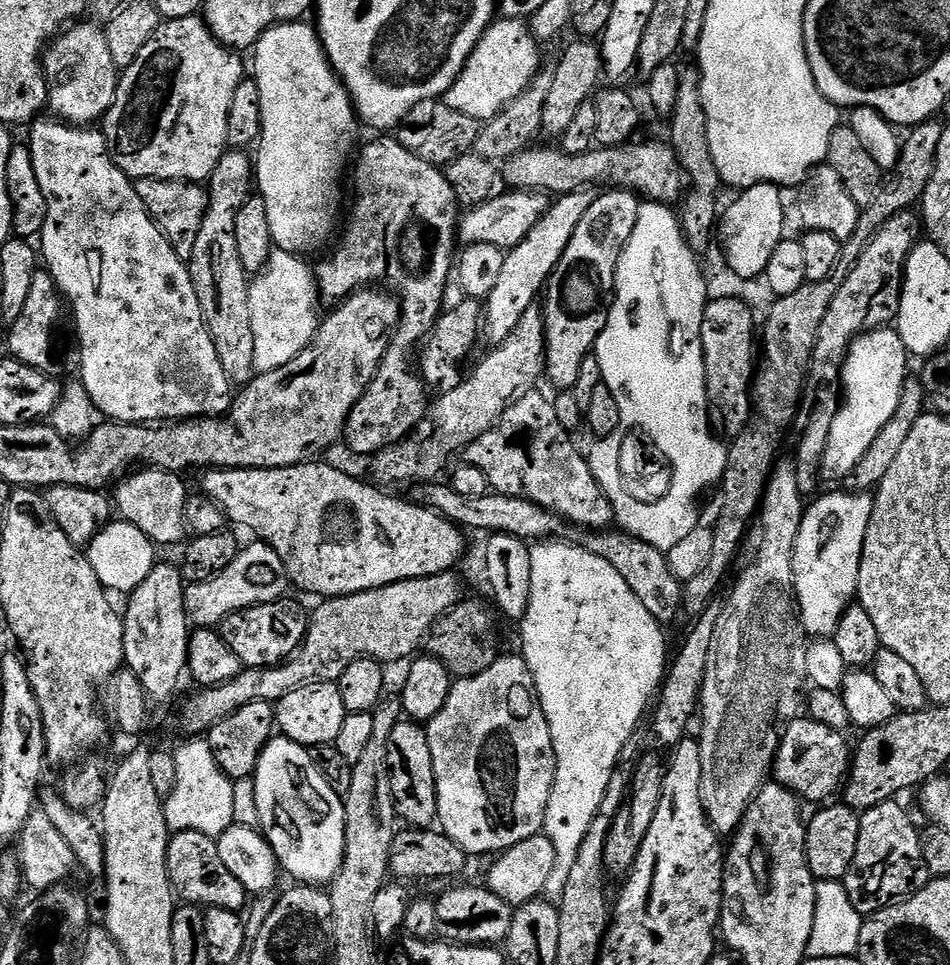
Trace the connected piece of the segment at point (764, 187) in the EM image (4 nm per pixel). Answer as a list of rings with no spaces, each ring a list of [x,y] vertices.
[[[756,184],[743,189],[739,196],[719,217],[716,240],[721,244],[728,265],[746,279],[767,273],[770,257],[785,237],[784,204],[781,189],[774,184]]]

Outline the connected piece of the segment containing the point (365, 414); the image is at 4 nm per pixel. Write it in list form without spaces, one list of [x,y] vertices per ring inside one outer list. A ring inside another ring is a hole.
[[[396,138],[376,140],[362,148],[354,160],[356,188],[360,191],[360,197],[348,216],[348,229],[340,245],[333,250],[332,256],[326,257],[320,265],[315,265],[314,277],[319,295],[331,302],[339,302],[369,286],[380,285],[395,294],[400,302],[400,323],[378,366],[376,377],[364,391],[364,397],[354,406],[344,426],[343,443],[348,443],[350,451],[368,458],[383,448],[389,448],[391,444],[407,440],[419,428],[420,421],[430,407],[426,385],[414,367],[414,353],[441,314],[444,287],[448,284],[448,275],[454,272],[452,240],[454,244],[458,236],[458,201],[447,175],[437,165],[416,157]]]

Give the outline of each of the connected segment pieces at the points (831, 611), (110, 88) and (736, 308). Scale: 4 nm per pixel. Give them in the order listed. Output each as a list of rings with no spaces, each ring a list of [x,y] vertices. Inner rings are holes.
[[[828,492],[817,495],[804,509],[804,517],[794,542],[792,590],[801,628],[812,638],[832,638],[849,605],[857,599],[858,570],[862,562],[862,546],[866,542],[866,526],[870,524],[873,497],[867,492]]]
[[[76,22],[67,30],[61,31],[55,40],[47,45],[42,57],[42,71],[48,82],[49,109],[53,108],[55,115],[61,121],[73,126],[92,126],[101,119],[108,107],[114,102],[116,85],[118,83],[118,69],[116,63],[110,58],[110,46],[104,37],[104,28],[92,22]]]
[[[709,300],[702,318],[704,369],[708,383],[708,406],[712,430],[721,438],[735,438],[749,421],[749,391],[754,379],[752,360],[753,309],[740,300]]]

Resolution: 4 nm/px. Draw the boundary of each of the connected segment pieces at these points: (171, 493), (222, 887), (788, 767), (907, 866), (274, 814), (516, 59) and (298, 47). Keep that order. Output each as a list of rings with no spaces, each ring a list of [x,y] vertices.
[[[144,466],[127,473],[115,485],[117,488],[116,496],[114,495],[114,508],[119,519],[132,523],[138,530],[142,530],[146,538],[152,540],[156,546],[176,543],[179,545],[185,539],[184,511],[190,497],[190,490],[184,486],[184,479],[183,475],[151,466]]]
[[[198,831],[173,833],[168,842],[167,868],[175,895],[189,905],[200,908],[227,909],[231,912],[248,900],[245,888],[234,878],[227,875],[217,849],[208,851],[210,838]]]
[[[809,718],[791,721],[783,732],[784,737],[779,737],[776,746],[776,759],[772,762],[771,771],[774,773],[775,783],[796,793],[801,801],[809,800],[816,804],[812,806],[831,801],[835,797],[832,795],[841,791],[850,767],[850,744],[848,748],[844,741],[845,733]]]
[[[891,799],[863,812],[858,850],[854,850],[854,862],[850,862],[850,870],[842,881],[848,895],[847,907],[861,912],[864,918],[925,888],[930,879],[926,862],[922,862],[921,829],[916,828],[907,810],[896,803],[900,802]]]
[[[277,735],[262,750],[250,785],[256,803],[255,823],[273,848],[279,867],[301,885],[328,886],[344,857],[344,802],[341,793],[328,785],[312,756],[303,744]]]
[[[497,19],[482,34],[478,46],[474,46],[462,74],[458,74],[454,84],[444,93],[443,103],[464,114],[469,121],[492,120],[530,86],[541,70],[539,47],[541,45],[523,19]]]
[[[289,22],[287,24],[274,24],[267,28],[261,36],[256,39],[254,51],[251,53],[252,64],[250,60],[250,72],[256,75],[256,88],[254,87],[254,96],[260,100],[261,106],[261,130],[258,139],[260,149],[254,152],[254,184],[258,189],[258,194],[266,206],[266,222],[270,226],[273,245],[282,251],[293,254],[305,254],[312,252],[315,248],[320,248],[328,240],[328,235],[332,232],[332,227],[336,224],[336,215],[340,212],[340,175],[344,172],[344,167],[349,167],[350,161],[354,156],[356,144],[356,124],[358,117],[356,109],[352,107],[352,97],[348,95],[348,90],[344,86],[343,80],[336,75],[336,69],[332,67],[328,60],[328,55],[324,53],[324,46],[320,42],[319,31],[312,28],[308,22]]]

